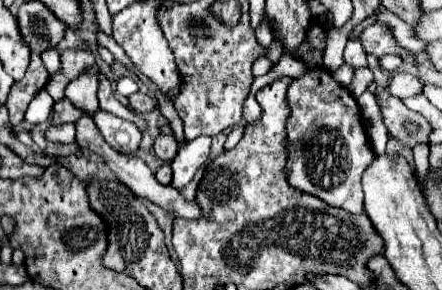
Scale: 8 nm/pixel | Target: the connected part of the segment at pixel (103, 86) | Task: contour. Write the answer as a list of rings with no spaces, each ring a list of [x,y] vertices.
[[[99,72],[98,89],[99,108],[113,113],[125,120],[134,123],[141,132],[147,128],[146,122],[140,118],[134,111],[123,106],[113,95],[111,81],[102,72]]]

